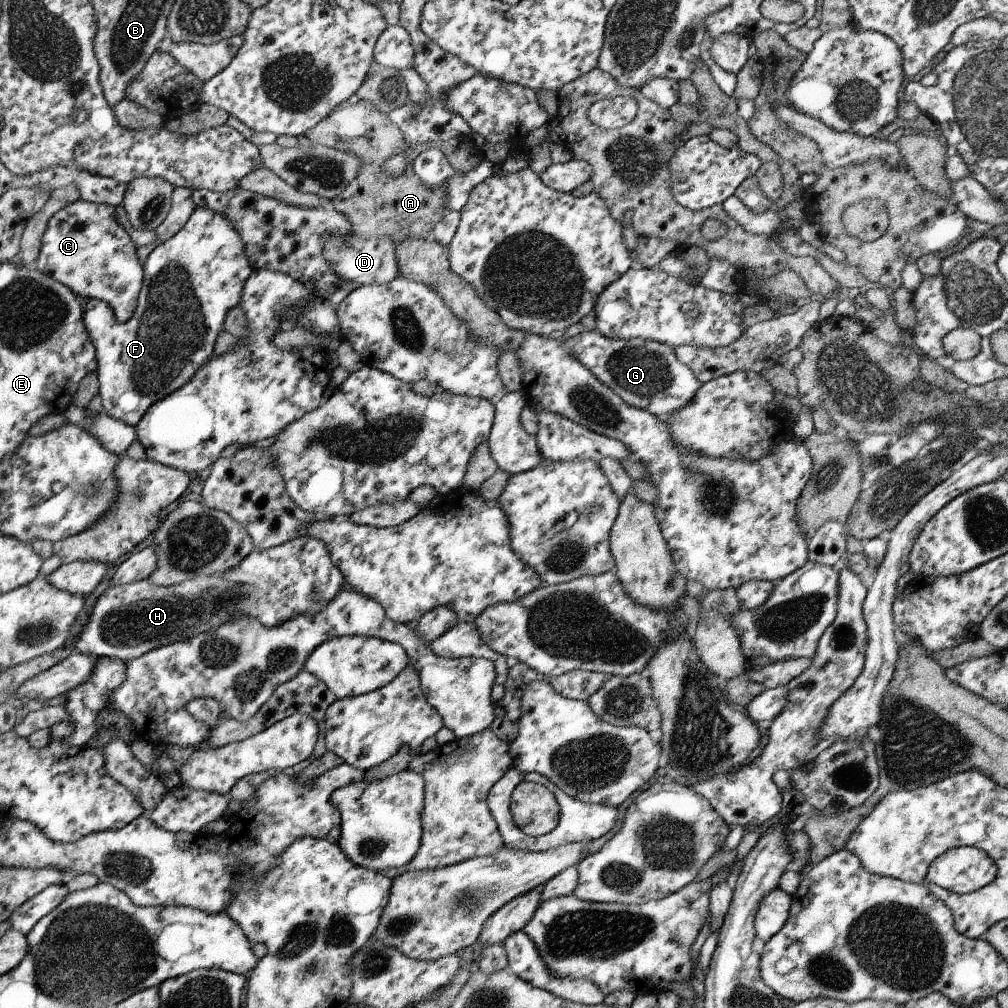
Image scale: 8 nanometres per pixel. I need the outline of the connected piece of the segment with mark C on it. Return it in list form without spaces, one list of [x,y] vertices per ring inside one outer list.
[[[82,198],[63,206],[47,220],[39,255],[34,264],[40,272],[64,283],[82,301],[98,299],[109,303],[114,309],[115,317],[124,322],[132,316],[138,302],[140,286],[143,286],[142,266],[136,258],[134,241],[130,240],[124,226],[117,221],[117,212],[118,206],[90,202]]]

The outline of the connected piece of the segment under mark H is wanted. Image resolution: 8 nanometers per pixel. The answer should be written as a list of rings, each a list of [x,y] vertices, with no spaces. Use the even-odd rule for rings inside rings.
[[[300,536],[269,549],[255,549],[244,562],[238,567],[227,571],[222,577],[193,578],[191,581],[173,585],[172,587],[154,586],[149,581],[149,578],[128,585],[110,586],[97,598],[91,615],[88,618],[88,622],[83,626],[80,636],[77,637],[73,645],[76,648],[76,652],[91,655],[96,658],[110,657],[111,659],[117,659],[123,662],[131,661],[132,659],[142,657],[143,654],[146,654],[148,651],[160,648],[167,644],[172,644],[173,642],[185,641],[186,639],[195,637],[197,634],[212,630],[215,626],[222,624],[224,621],[231,621],[232,619],[237,619],[244,615],[257,618],[267,627],[278,626],[284,621],[297,617],[299,614],[321,611],[332,599],[335,598],[339,593],[339,590],[344,587],[346,587],[346,579],[343,577],[343,573],[339,567],[333,562],[332,554],[328,552],[327,544],[323,543],[320,539],[315,540],[315,538],[312,537]]]

